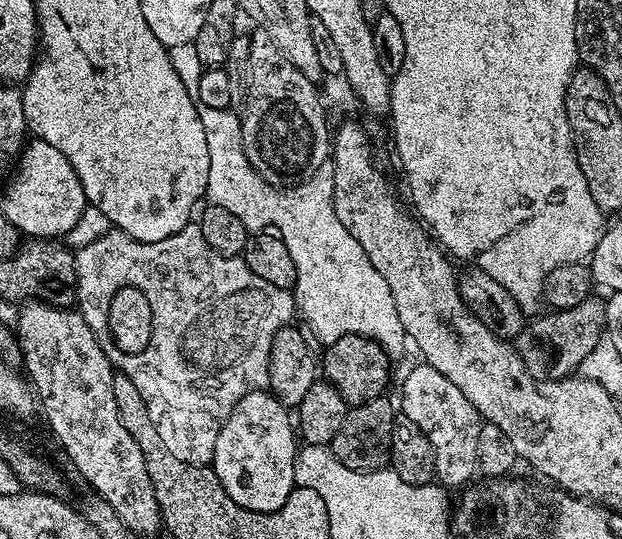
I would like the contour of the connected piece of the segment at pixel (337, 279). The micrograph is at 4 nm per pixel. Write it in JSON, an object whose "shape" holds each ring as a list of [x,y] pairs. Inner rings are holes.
{"shape":[[[200,105],[199,110],[202,128],[206,130],[206,148],[210,151],[207,200],[213,205],[228,209],[230,215],[239,219],[249,231],[273,229],[283,239],[286,243],[286,251],[290,251],[290,259],[294,259],[294,271],[296,272],[294,296],[299,320],[302,319],[308,324],[307,332],[313,338],[316,336],[321,341],[321,346],[324,347],[342,339],[342,335],[360,333],[364,337],[377,341],[388,352],[389,358],[396,359],[396,356],[404,349],[404,341],[406,345],[402,319],[398,319],[398,307],[394,303],[394,295],[386,279],[378,275],[374,263],[370,263],[358,239],[350,235],[348,227],[342,223],[342,219],[338,219],[334,211],[334,175],[331,164],[325,163],[315,175],[291,187],[269,185],[244,157],[244,140],[240,134],[241,118],[235,117],[232,109]]]}

